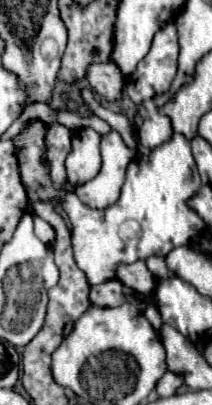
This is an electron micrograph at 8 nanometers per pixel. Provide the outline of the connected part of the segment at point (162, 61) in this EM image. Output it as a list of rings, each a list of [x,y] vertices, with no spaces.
[[[166,23],[156,35],[150,53],[140,61],[138,69],[128,77],[126,91],[134,103],[152,99],[154,95],[166,93],[174,75],[178,61],[178,33],[176,25]]]

